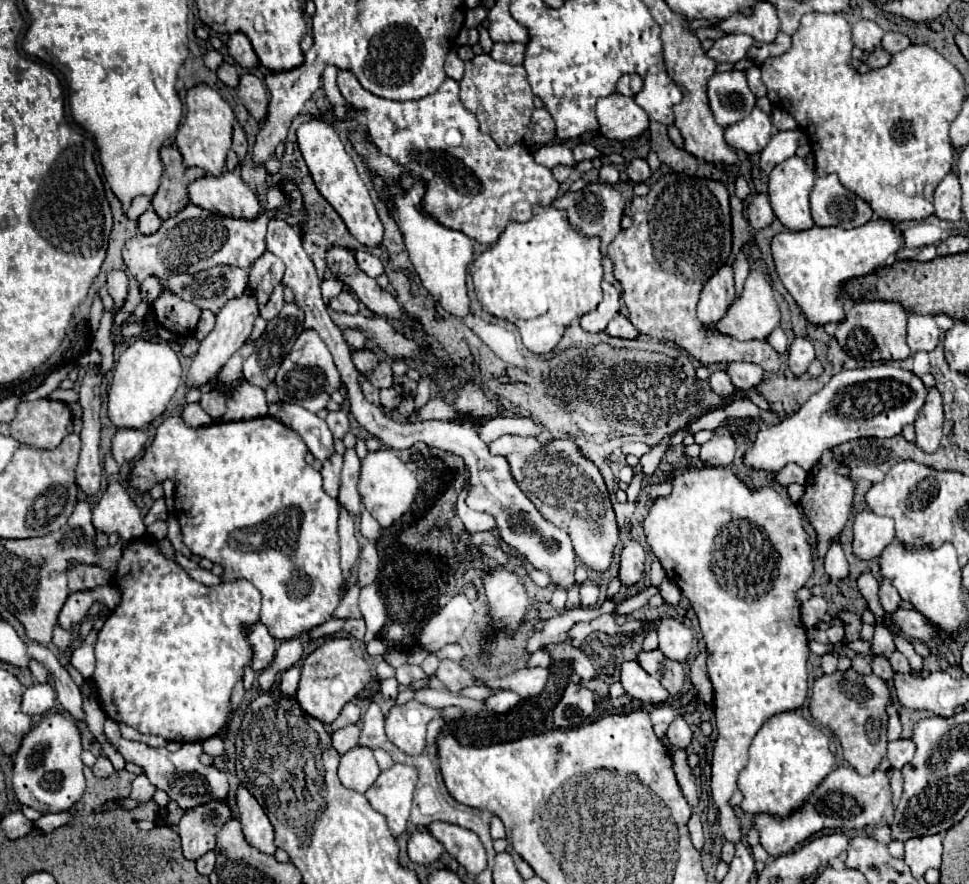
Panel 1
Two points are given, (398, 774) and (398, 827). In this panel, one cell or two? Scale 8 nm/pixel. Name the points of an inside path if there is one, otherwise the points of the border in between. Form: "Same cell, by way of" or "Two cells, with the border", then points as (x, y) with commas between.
Same cell, by way of (396, 815)

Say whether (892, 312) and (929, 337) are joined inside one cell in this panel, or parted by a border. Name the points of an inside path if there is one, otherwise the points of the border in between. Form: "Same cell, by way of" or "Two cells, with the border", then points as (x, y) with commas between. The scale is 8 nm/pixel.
Two cells, with the border (909, 313), (908, 321), (906, 324), (906, 332), (907, 345), (909, 345), (909, 347), (911, 348), (912, 354)

